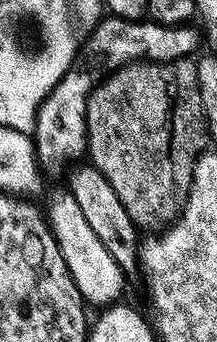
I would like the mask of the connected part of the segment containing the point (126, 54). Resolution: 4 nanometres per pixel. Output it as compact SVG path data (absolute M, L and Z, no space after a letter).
M104 16L92 28L96 29L92 31L91 38L88 41L86 38L85 49L91 52L87 65L79 63L70 69L36 111L33 140L40 166L44 170L66 170L84 156L87 148L87 100L107 74L114 73L123 65L130 65L132 61L181 61L190 58L191 52L199 45L199 33L195 27L191 23L159 25L150 19L126 21L120 17Z

